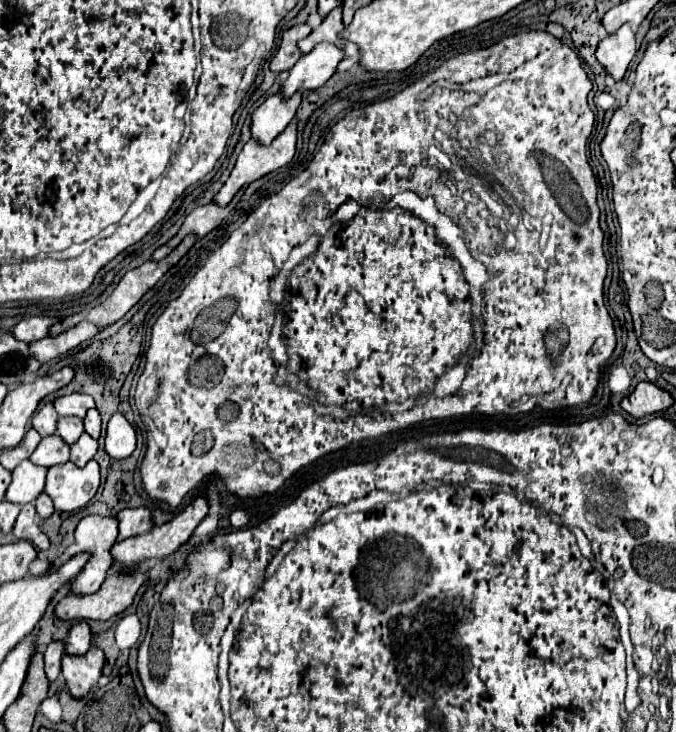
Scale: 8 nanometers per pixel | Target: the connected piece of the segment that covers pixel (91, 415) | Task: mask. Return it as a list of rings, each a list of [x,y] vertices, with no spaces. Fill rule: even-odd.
[[[92,408],[84,418],[84,428],[94,440],[98,440],[98,436],[100,436],[100,424],[102,424],[100,414],[96,414],[96,408]]]

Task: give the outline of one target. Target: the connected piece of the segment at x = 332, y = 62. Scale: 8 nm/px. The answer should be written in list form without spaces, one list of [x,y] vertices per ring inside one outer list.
[[[320,42],[314,46],[312,52],[302,54],[300,60],[292,66],[288,80],[282,86],[284,96],[290,96],[298,90],[316,90],[320,88],[334,72],[336,66],[342,62],[344,50],[330,44]]]

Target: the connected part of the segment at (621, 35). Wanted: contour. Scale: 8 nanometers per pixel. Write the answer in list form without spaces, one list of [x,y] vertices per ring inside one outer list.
[[[624,24],[620,30],[608,34],[604,40],[598,42],[596,58],[614,80],[622,80],[636,50],[638,48],[636,48],[634,30],[628,28],[628,24]]]

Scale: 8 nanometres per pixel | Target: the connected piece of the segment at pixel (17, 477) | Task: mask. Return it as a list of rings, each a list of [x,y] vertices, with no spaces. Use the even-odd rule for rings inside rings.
[[[30,460],[20,462],[12,470],[12,482],[6,490],[6,500],[12,504],[28,504],[34,502],[44,488],[46,468],[36,468]]]

